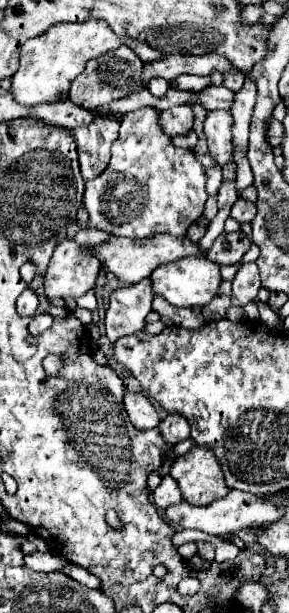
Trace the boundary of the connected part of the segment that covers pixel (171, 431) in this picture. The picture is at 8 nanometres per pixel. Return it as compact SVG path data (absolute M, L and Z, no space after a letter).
M168 415L158 425L158 429L164 435L164 439L170 443L180 443L190 437L190 423L188 419L184 419L184 415Z

